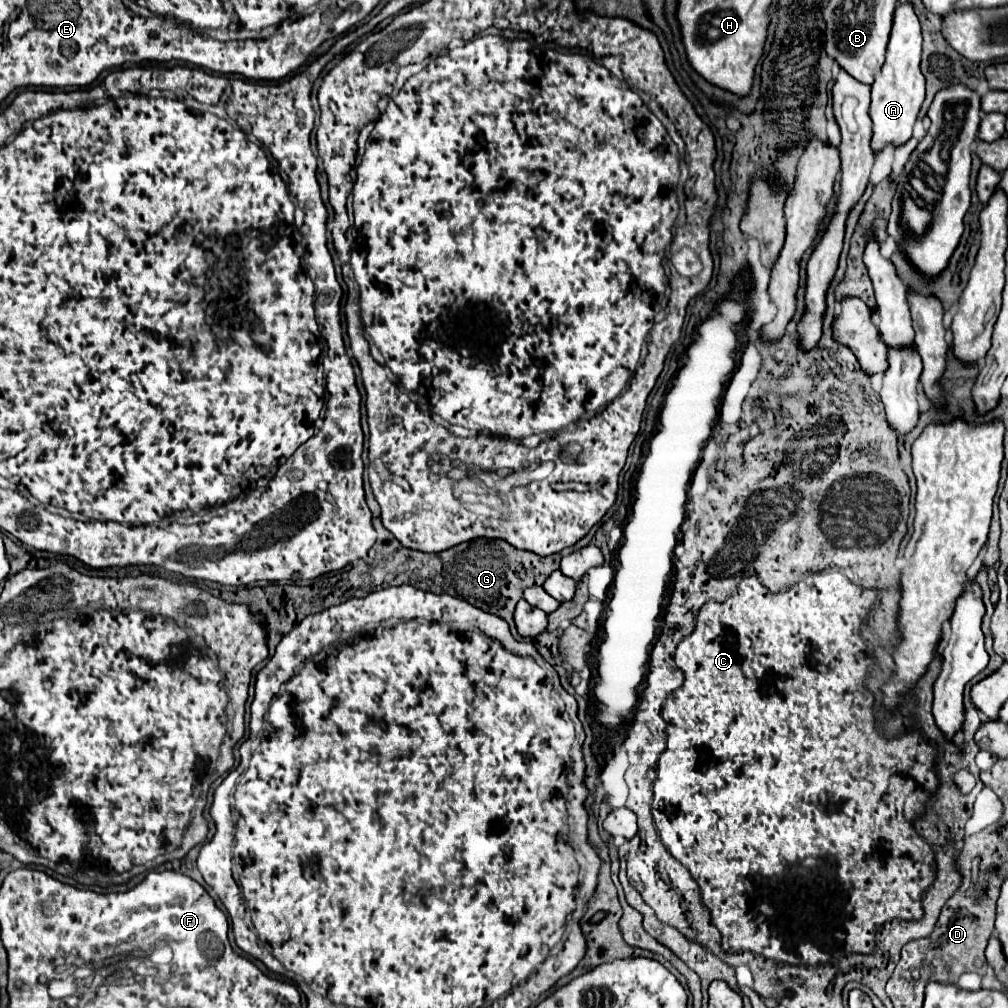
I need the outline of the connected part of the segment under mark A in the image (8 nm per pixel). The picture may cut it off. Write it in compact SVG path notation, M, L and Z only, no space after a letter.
M899 2L893 16L893 30L887 44L887 58L883 68L875 74L871 92L871 120L873 120L873 150L879 152L885 144L905 144L911 138L913 124L925 100L925 76L921 74L923 32L921 22L911 2Z

